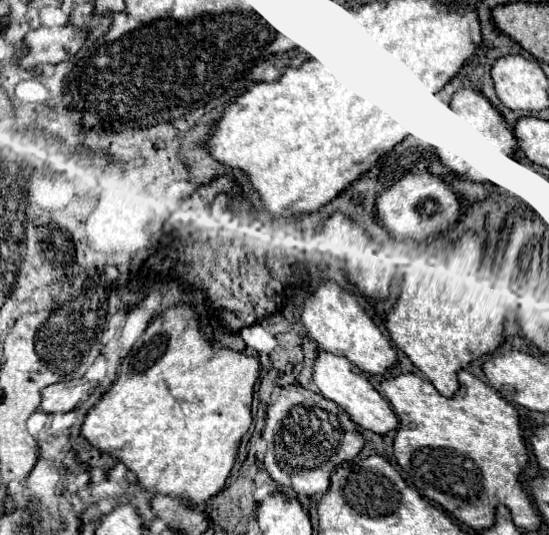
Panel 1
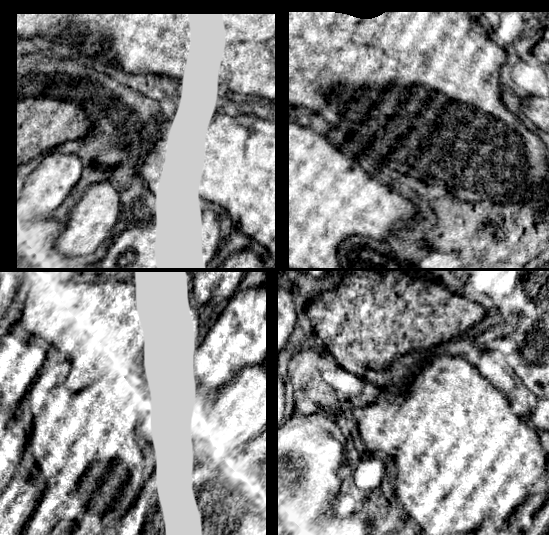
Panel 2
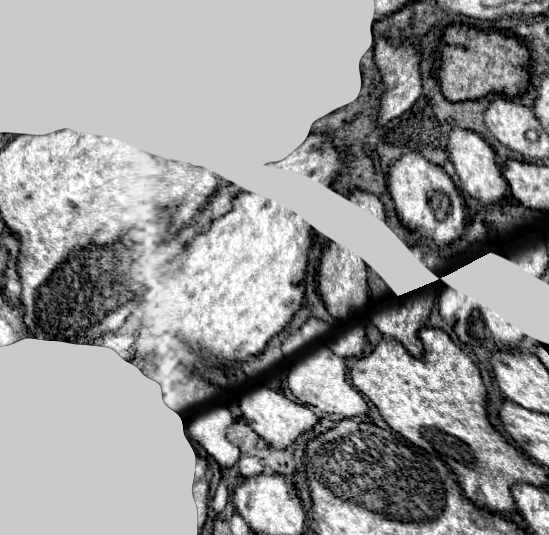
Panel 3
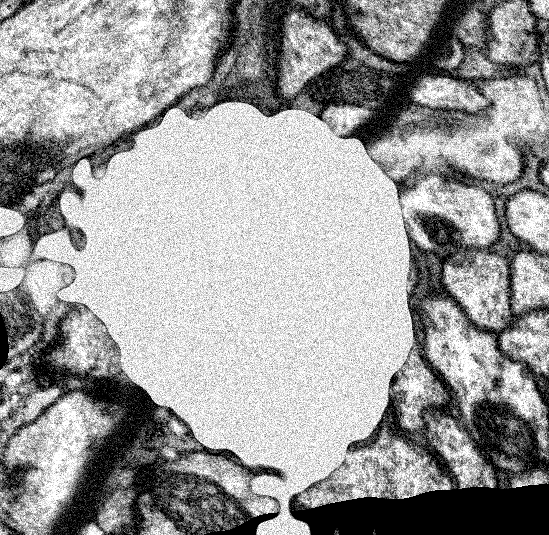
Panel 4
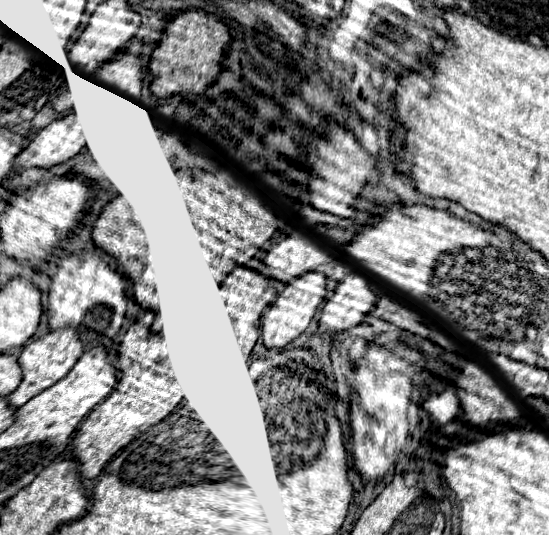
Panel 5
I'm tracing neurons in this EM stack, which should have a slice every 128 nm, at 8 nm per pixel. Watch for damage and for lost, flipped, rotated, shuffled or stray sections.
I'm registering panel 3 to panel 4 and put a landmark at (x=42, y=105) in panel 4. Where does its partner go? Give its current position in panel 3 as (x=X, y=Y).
(x=74, y=239)

